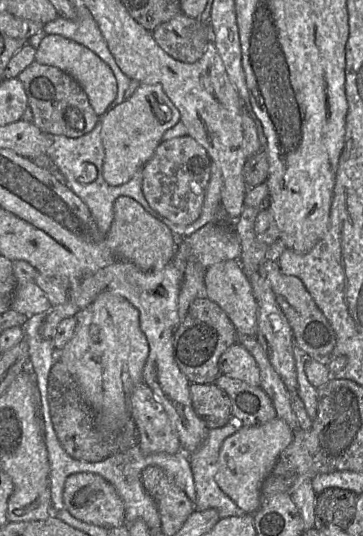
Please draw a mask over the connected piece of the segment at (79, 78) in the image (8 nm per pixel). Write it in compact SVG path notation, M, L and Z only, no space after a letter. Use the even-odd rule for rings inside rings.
M46 35L37 47L35 60L39 64L56 67L74 78L99 117L111 108L117 95L116 78L110 67L85 46L60 35Z

